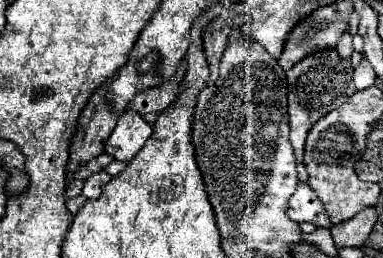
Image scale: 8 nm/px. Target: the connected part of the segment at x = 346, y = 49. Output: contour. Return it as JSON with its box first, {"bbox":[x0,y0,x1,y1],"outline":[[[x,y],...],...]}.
{"bbox":[337,31,353,57],"outline":[[[345,31],[343,37],[339,39],[339,43],[337,43],[337,51],[339,51],[341,57],[349,57],[349,55],[353,53],[353,43],[351,43],[351,33],[349,33],[349,31]]]}

